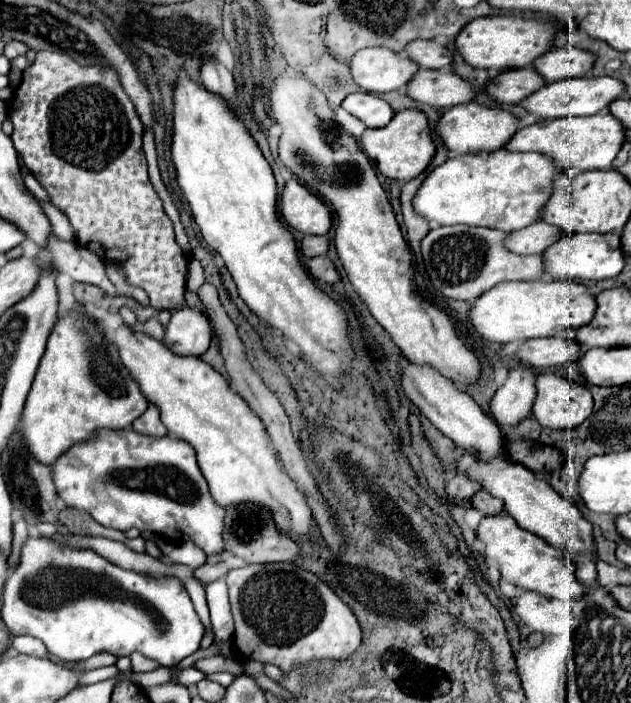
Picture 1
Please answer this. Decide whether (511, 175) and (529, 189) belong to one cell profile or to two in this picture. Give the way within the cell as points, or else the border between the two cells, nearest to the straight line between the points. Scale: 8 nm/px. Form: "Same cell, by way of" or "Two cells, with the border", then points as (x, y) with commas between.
Same cell, by way of (518, 184)

